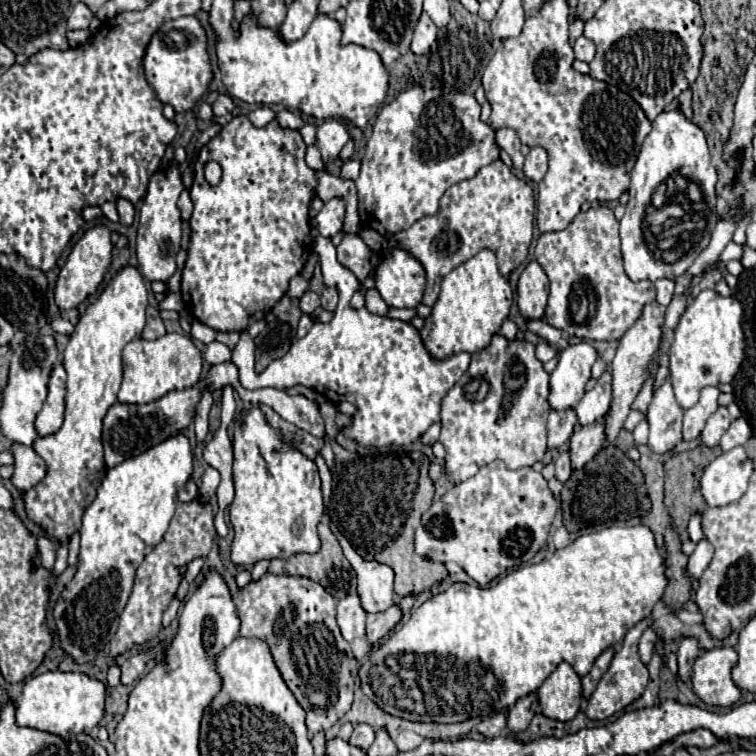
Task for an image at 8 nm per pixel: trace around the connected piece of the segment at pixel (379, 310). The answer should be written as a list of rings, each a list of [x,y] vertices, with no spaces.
[[[366,290],[366,310],[378,316],[386,316],[388,314],[388,304],[382,300],[382,296],[378,294],[378,290]]]

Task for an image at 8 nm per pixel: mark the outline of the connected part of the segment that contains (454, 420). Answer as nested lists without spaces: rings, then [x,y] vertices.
[[[496,334],[488,348],[474,352],[468,372],[456,382],[442,402],[442,432],[440,442],[446,448],[446,474],[452,482],[472,478],[482,466],[504,460],[508,468],[518,470],[542,460],[546,452],[546,416],[550,410],[550,376],[536,358],[536,346],[528,340],[508,340]]]

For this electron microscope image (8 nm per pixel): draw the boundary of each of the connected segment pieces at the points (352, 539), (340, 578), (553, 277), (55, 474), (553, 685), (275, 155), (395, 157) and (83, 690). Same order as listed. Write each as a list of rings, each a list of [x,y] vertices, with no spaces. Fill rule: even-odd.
[[[332,442],[334,472],[332,498],[328,516],[364,560],[378,560],[388,564],[396,578],[394,590],[398,596],[420,594],[432,584],[444,580],[448,570],[442,562],[432,562],[414,552],[414,530],[420,516],[430,508],[434,484],[428,476],[428,458],[406,452],[400,446],[370,448],[368,452],[346,450]]]
[[[328,522],[318,524],[318,534],[322,540],[322,548],[316,554],[306,554],[306,578],[324,586],[336,600],[356,592],[356,572],[352,564],[346,560],[342,546]]]
[[[604,204],[580,212],[562,232],[542,234],[536,242],[536,260],[550,278],[546,320],[570,336],[588,340],[620,340],[640,318],[644,304],[656,300],[650,280],[632,282],[622,268],[618,220]]]
[[[136,266],[120,268],[104,286],[96,302],[92,302],[80,316],[64,350],[62,364],[68,372],[64,424],[56,434],[34,442],[32,448],[46,460],[48,474],[40,484],[24,494],[28,516],[46,528],[46,532],[58,542],[66,540],[80,528],[80,516],[92,502],[92,496],[96,496],[96,488],[104,478],[102,418],[116,402],[116,394],[120,390],[122,348],[142,334],[146,324],[146,308],[148,290],[140,270]]]
[[[566,662],[558,664],[558,668],[544,680],[538,688],[542,714],[554,720],[572,720],[582,704],[582,684],[580,676]]]
[[[234,116],[222,130],[218,136],[214,136],[198,154],[198,160],[196,160],[196,172],[194,172],[194,184],[190,188],[190,198],[192,198],[192,204],[194,204],[194,212],[192,212],[192,218],[190,218],[190,226],[192,226],[192,238],[190,238],[190,248],[188,248],[188,258],[186,258],[186,266],[182,270],[182,300],[184,300],[184,306],[194,314],[194,318],[218,332],[244,332],[250,324],[266,318],[266,314],[274,308],[274,304],[286,294],[288,290],[288,280],[296,274],[300,274],[302,266],[306,264],[310,252],[312,252],[312,236],[310,236],[310,216],[308,216],[308,210],[310,210],[310,204],[314,200],[314,190],[318,186],[318,176],[312,168],[306,166],[304,162],[304,154],[306,154],[306,144],[300,136],[298,130],[290,130],[290,128],[282,128],[278,124],[278,120],[274,118],[268,126],[264,128],[256,128],[246,116]],[[208,160],[216,160],[220,166],[222,166],[222,180],[218,186],[210,186],[206,180],[204,180],[204,164]]]
[[[420,84],[400,92],[394,102],[384,104],[372,126],[372,136],[366,142],[362,170],[356,182],[360,220],[382,236],[408,230],[416,220],[434,216],[440,210],[440,198],[446,188],[470,180],[480,168],[500,158],[496,132],[480,120],[480,104],[466,92],[444,92],[442,88],[422,88]]]
[[[44,672],[32,676],[24,684],[22,696],[16,706],[16,722],[20,726],[30,726],[58,736],[90,732],[102,720],[108,696],[110,688],[104,682],[82,672]]]

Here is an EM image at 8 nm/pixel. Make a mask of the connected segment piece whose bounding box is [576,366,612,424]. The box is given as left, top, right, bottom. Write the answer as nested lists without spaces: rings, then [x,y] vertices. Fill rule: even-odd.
[[[610,366],[604,370],[604,374],[596,380],[596,386],[584,394],[584,398],[576,406],[578,422],[580,424],[592,424],[600,416],[604,416],[612,402],[612,372]]]

